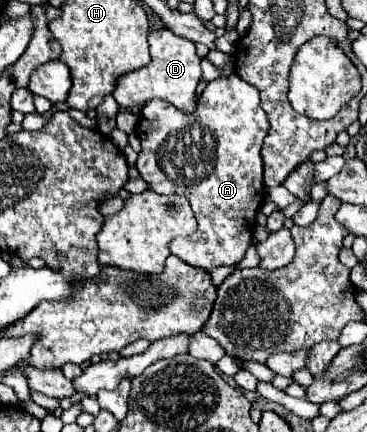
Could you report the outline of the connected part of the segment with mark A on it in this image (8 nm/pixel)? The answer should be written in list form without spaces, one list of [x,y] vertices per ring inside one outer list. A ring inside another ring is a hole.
[[[232,74],[204,88],[200,110],[192,116],[180,114],[164,100],[150,100],[140,112],[142,152],[136,162],[140,176],[154,192],[186,196],[198,220],[196,234],[172,242],[172,254],[190,266],[210,272],[216,266],[238,264],[252,244],[256,214],[264,200],[260,148],[268,132],[268,118],[258,100],[258,90]]]

